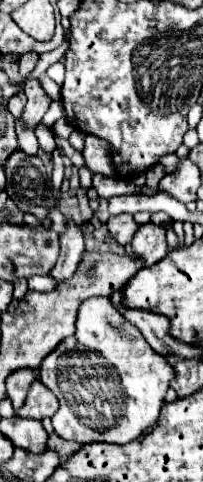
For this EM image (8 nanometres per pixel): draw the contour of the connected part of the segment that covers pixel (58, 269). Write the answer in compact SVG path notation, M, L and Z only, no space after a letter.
M69 222L67 230L61 234L61 254L59 254L59 260L57 264L53 266L53 270L49 272L49 276L55 280L55 282L61 282L61 280L69 280L75 270L77 270L77 264L81 260L81 254L85 250L85 244L83 244L83 234L81 234L81 228L73 222Z

